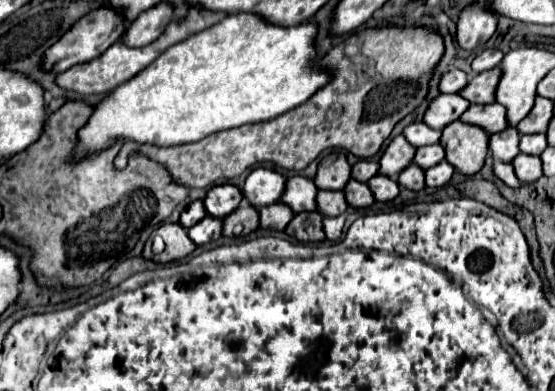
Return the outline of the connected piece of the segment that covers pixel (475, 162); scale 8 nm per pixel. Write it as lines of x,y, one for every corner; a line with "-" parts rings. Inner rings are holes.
459,120
443,128
439,144
445,148
445,160
461,174
471,176
481,170
487,154
489,136
485,130
461,124

